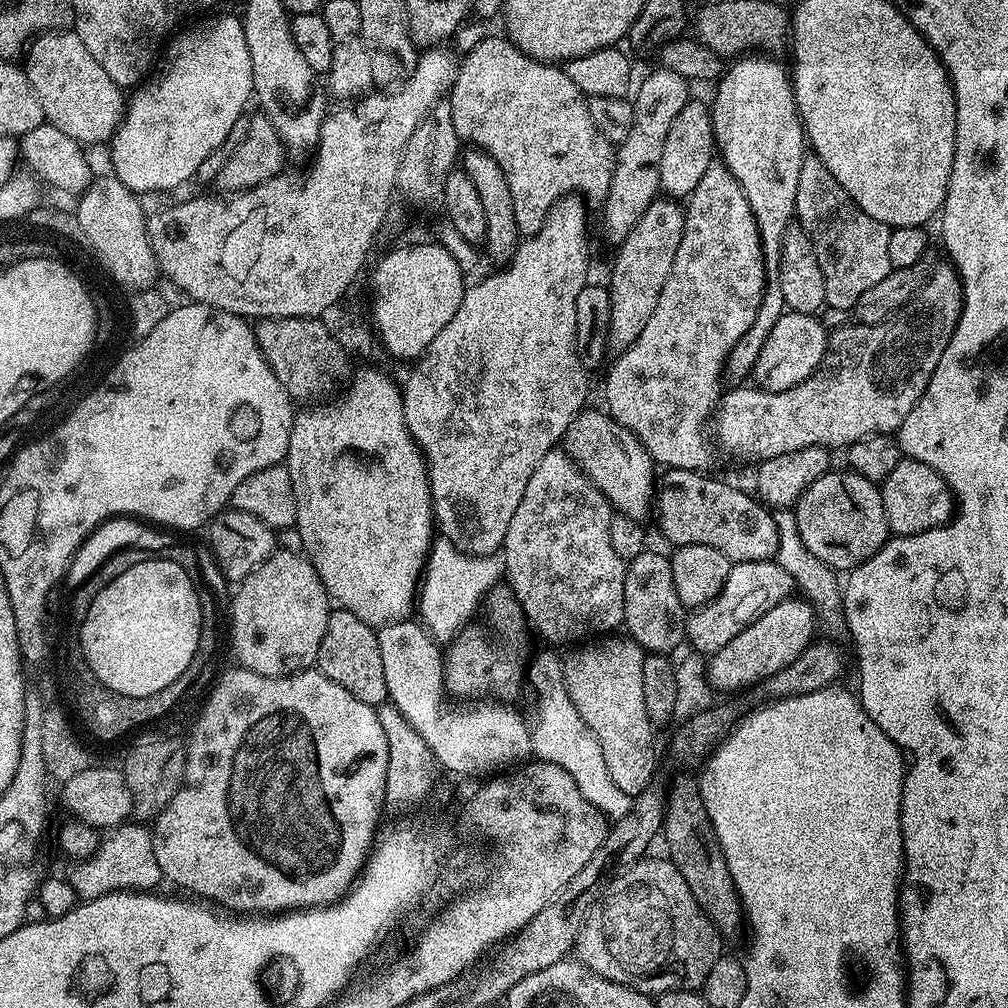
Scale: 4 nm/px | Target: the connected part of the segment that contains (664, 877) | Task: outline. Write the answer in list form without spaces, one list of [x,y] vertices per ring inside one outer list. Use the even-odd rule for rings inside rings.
[[[652,855],[633,859],[629,868],[622,869],[620,873],[617,871],[603,885],[602,891],[583,917],[574,941],[574,956],[602,978],[624,984],[637,992],[690,992],[703,985],[710,966],[716,961],[718,933],[698,906],[694,894],[690,894],[686,878],[678,874],[672,861],[667,858],[659,860]]]

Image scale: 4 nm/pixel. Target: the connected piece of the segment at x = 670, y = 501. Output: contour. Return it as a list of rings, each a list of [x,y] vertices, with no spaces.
[[[669,468],[659,477],[654,497],[654,520],[655,516],[661,534],[672,546],[710,546],[730,562],[738,564],[771,560],[776,555],[778,528],[775,515],[755,496],[748,495],[743,487],[723,484],[712,476],[703,476],[700,470]]]

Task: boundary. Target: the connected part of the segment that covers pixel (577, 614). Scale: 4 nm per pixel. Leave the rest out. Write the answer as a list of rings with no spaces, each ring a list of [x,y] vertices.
[[[553,450],[547,452],[534,466],[534,474],[530,474],[530,482],[526,482],[526,491],[522,494],[522,502],[518,502],[518,510],[514,510],[514,518],[510,518],[510,526],[506,526],[506,538],[502,545],[502,568],[506,573],[507,587],[512,589],[512,594],[520,604],[524,612],[525,621],[529,625],[536,627],[536,632],[544,640],[556,644],[561,640],[568,644],[571,640],[583,641],[585,638],[595,637],[597,634],[608,634],[611,628],[619,629],[624,623],[624,570],[625,561],[614,554],[614,546],[610,546],[610,518],[614,514],[614,509],[609,504],[608,499],[591,484],[588,477],[580,471],[576,463],[569,458],[567,452],[563,450]]]

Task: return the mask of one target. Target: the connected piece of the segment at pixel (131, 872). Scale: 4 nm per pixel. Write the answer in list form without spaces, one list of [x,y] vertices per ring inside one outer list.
[[[125,822],[103,837],[99,852],[89,860],[73,863],[70,879],[81,901],[94,900],[111,892],[144,890],[161,879],[158,858],[154,858],[151,831],[143,823]]]

